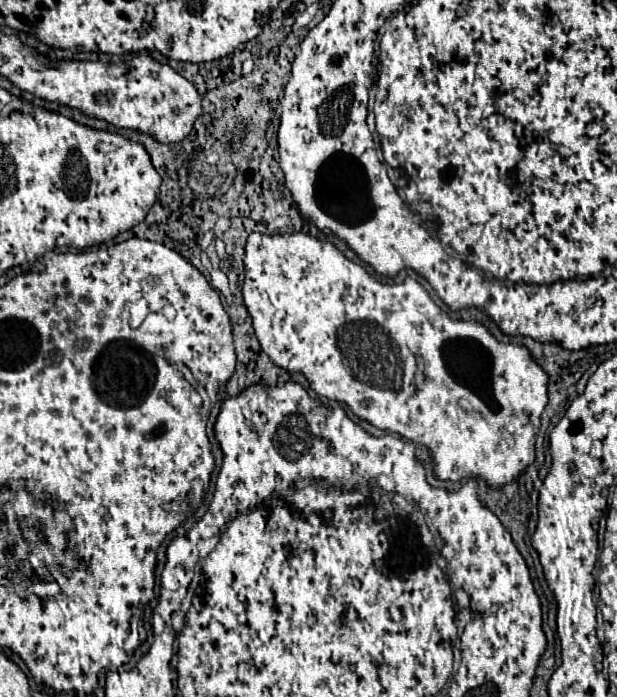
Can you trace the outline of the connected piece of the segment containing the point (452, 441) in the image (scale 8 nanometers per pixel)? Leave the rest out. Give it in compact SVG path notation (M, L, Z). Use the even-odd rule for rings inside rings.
M252 233L246 243L246 279L242 285L244 305L252 317L254 333L264 349L266 355L270 355L272 363L290 371L290 373L304 373L310 381L312 389L318 395L324 395L328 399L336 399L340 403L346 403L360 419L370 421L372 425L380 429L388 429L392 433L398 433L414 443L424 443L434 457L434 473L442 481L460 481L462 477L478 475L488 485L506 485L512 479L516 479L532 461L534 461L534 437L540 427L540 415L548 403L546 387L548 387L548 375L536 365L532 355L522 345L504 345L496 341L484 325L476 321L454 321L450 319L440 307L430 299L428 291L412 277L406 277L400 285L384 285L378 279L374 279L362 265L352 263L344 257L332 243L320 241L316 237L310 237L306 233L292 233L292 235L260 235Z

